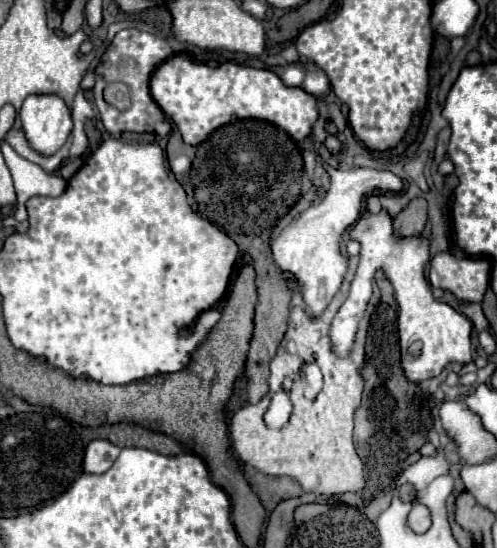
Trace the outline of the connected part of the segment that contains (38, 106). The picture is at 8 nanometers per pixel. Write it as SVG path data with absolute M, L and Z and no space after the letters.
M29 95L21 107L23 133L43 155L55 153L71 135L71 111L59 95Z

